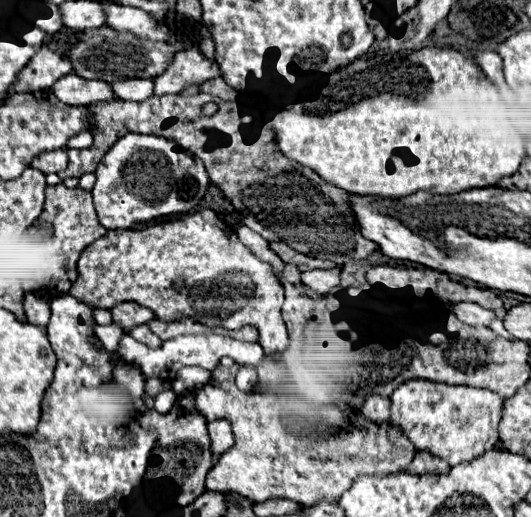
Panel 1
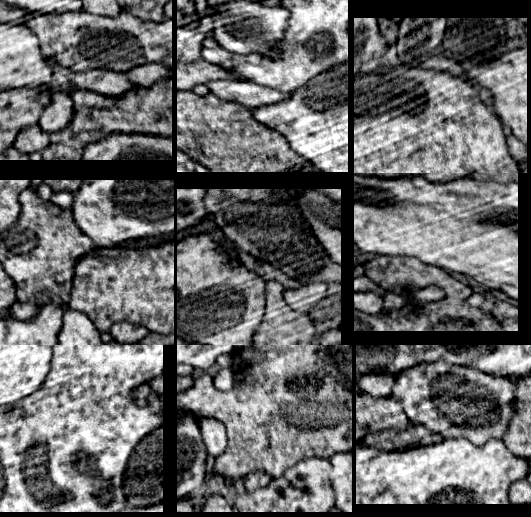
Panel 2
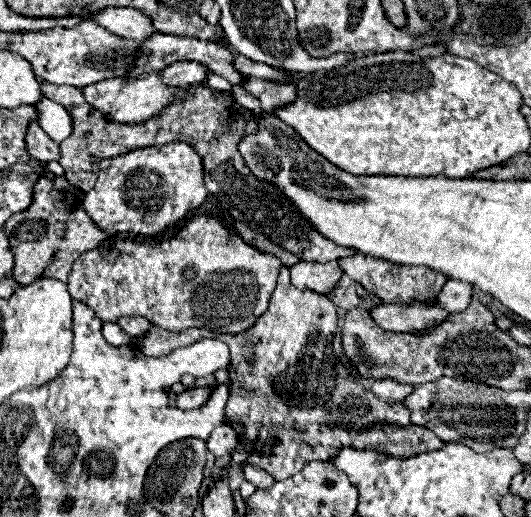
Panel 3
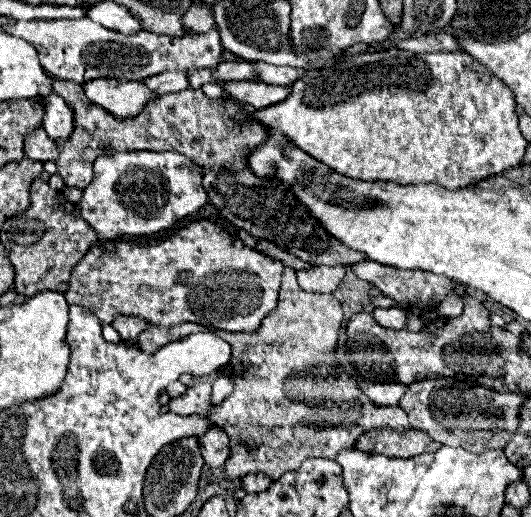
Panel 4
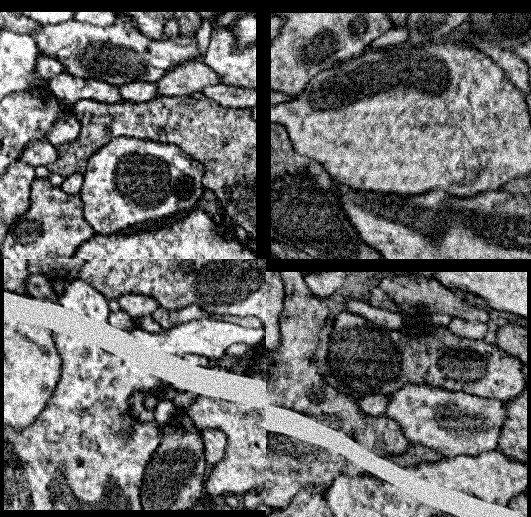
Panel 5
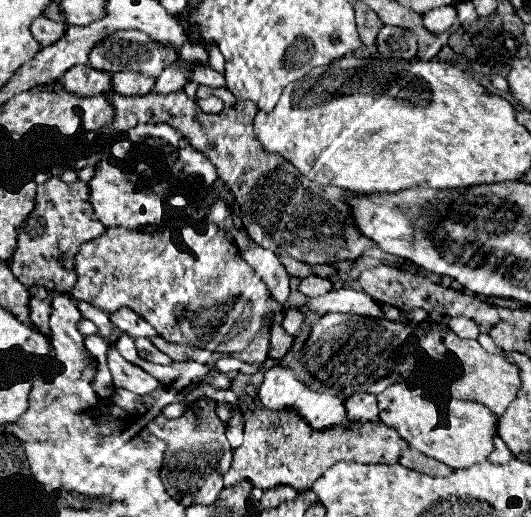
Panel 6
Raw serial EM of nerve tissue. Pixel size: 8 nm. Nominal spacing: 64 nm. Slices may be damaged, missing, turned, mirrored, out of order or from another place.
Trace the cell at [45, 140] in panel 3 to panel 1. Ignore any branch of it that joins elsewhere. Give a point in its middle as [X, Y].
[55, 163]

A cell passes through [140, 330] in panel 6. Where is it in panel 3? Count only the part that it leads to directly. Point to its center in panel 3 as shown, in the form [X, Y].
[136, 327]

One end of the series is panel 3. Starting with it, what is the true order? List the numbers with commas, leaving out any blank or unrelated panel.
3, 4, 2, 5, 1, 6

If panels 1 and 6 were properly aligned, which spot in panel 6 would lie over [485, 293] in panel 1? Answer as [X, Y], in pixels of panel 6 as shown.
[478, 306]

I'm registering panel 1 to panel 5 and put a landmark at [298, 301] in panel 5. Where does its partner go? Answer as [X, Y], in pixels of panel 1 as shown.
[297, 295]

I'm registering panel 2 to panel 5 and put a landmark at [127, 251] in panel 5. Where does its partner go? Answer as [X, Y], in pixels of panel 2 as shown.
[133, 259]

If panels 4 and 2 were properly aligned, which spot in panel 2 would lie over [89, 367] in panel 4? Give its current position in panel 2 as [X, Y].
[74, 363]

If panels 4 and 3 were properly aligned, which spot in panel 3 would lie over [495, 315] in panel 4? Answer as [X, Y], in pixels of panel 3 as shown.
[494, 316]

